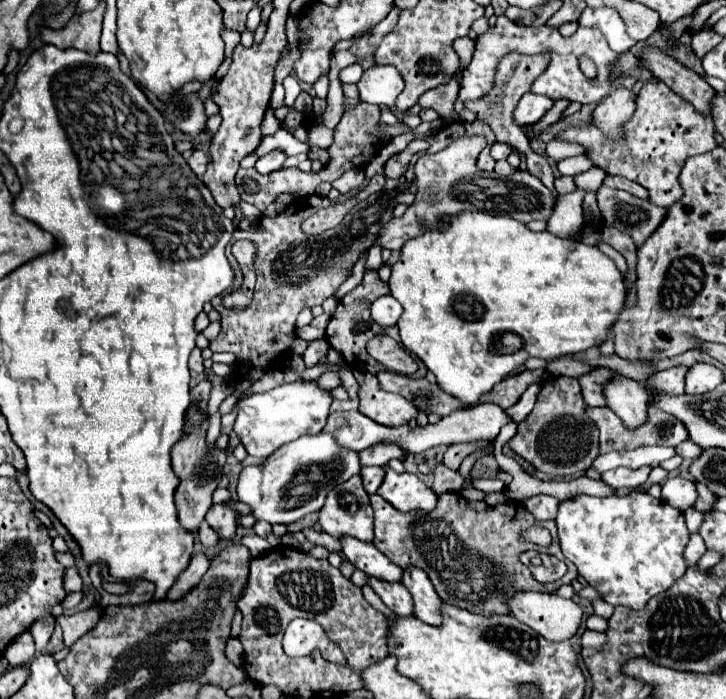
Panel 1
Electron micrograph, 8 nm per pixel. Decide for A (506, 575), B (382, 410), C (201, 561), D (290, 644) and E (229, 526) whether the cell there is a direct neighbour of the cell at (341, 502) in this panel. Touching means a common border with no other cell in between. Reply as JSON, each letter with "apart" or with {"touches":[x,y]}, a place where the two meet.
{"A":{"touches":[373,519]},"B":"apart","C":"apart","D":"apart","E":"apart"}

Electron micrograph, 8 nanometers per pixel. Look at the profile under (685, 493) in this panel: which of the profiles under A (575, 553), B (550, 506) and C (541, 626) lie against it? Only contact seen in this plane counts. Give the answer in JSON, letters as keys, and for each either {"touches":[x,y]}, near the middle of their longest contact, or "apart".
{"A":{"touches":[671,505]},"B":"apart","C":"apart"}

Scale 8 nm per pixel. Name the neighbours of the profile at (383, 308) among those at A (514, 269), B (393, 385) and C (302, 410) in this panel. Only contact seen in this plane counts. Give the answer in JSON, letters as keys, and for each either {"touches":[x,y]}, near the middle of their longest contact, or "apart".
{"A":{"touches":[400,304]},"B":"apart","C":"apart"}

